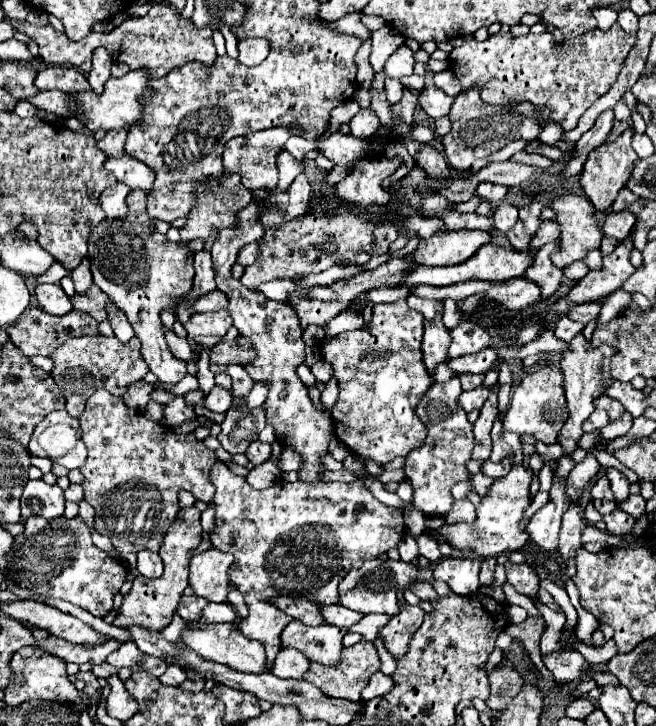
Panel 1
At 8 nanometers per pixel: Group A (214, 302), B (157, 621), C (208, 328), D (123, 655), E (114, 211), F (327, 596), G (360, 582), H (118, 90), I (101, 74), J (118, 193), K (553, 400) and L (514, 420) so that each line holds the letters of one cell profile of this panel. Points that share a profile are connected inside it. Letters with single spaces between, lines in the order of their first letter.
A
B
C
D
E J
F
G
H
I
K L

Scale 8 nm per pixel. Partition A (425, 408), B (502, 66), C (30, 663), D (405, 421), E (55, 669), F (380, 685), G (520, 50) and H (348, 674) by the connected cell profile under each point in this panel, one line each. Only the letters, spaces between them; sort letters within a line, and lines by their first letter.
A
B G
C E
D
F
H

